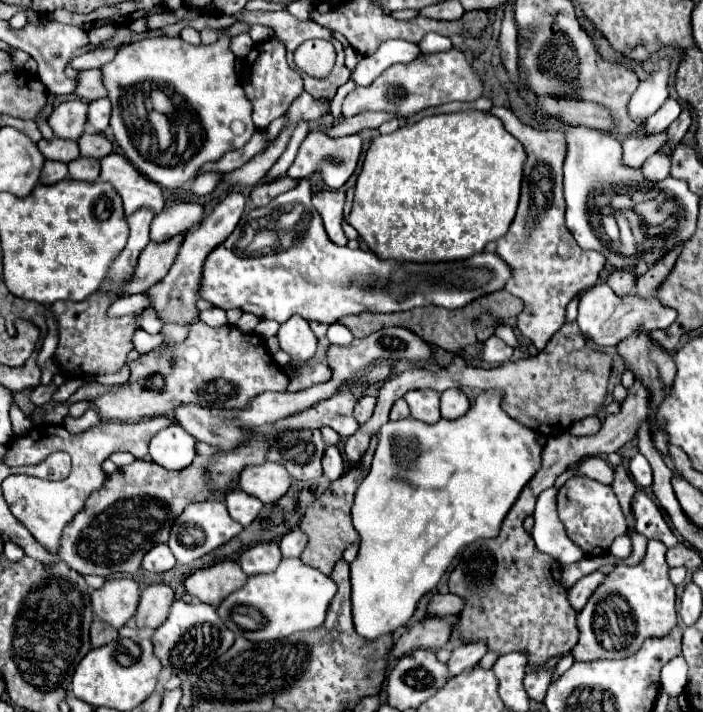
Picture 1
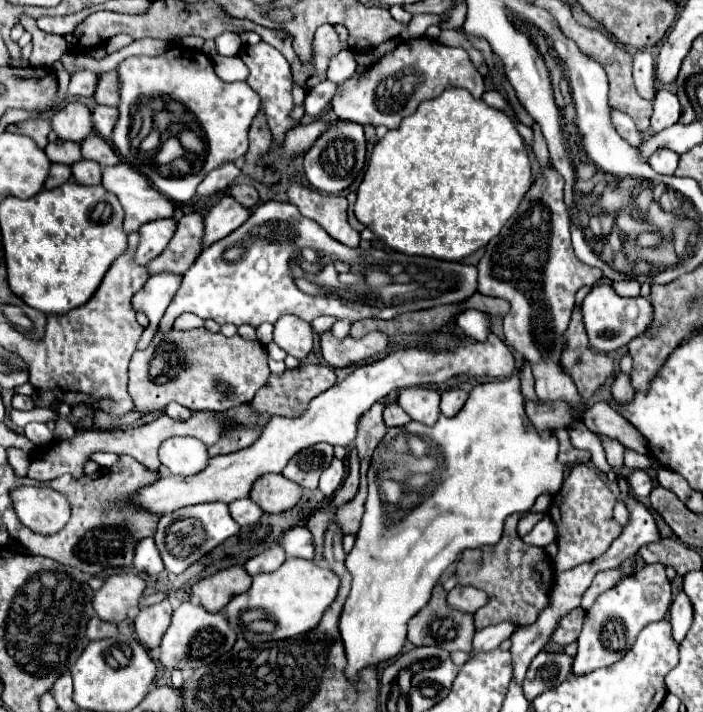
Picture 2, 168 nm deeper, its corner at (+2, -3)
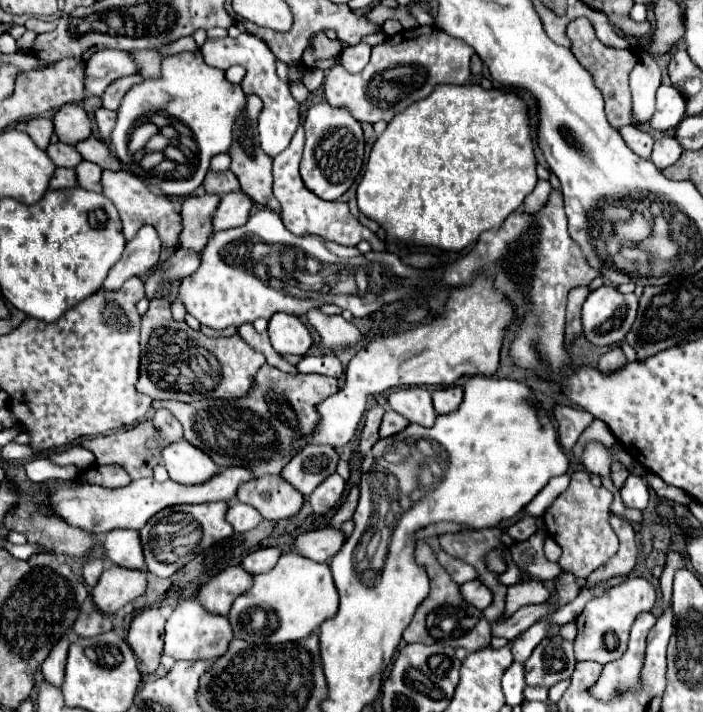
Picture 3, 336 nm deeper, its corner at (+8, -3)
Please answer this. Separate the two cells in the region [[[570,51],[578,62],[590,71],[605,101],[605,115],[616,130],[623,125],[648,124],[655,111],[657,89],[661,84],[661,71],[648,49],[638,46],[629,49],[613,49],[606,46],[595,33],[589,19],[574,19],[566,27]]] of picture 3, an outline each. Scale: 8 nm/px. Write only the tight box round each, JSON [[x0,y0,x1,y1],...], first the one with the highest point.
[[566,17,638,130],[629,46,661,126]]

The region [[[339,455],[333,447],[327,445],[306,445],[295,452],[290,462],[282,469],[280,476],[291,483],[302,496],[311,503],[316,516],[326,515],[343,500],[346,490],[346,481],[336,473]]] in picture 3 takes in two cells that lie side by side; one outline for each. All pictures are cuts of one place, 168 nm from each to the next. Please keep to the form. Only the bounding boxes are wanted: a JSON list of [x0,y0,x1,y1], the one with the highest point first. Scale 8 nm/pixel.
[[280,445,339,497],[307,472,346,516]]

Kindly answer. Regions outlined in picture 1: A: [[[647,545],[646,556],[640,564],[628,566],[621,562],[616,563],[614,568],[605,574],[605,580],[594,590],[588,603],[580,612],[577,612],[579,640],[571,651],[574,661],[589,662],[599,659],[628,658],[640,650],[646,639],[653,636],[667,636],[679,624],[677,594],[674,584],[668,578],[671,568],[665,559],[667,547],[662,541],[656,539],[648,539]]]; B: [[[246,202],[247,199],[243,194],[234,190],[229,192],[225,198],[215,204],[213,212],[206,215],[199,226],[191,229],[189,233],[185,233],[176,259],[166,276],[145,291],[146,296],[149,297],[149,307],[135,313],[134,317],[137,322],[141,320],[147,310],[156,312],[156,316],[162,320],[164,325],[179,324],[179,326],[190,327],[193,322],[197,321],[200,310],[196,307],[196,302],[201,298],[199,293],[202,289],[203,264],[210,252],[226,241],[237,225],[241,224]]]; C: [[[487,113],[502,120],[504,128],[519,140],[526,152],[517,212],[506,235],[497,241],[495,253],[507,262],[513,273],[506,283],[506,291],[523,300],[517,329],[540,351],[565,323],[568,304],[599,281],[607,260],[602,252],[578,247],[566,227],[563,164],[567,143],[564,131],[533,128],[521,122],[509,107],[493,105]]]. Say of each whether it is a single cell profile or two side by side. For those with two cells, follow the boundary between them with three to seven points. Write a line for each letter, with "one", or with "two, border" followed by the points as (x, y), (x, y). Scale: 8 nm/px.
A: one
B: one
C: one

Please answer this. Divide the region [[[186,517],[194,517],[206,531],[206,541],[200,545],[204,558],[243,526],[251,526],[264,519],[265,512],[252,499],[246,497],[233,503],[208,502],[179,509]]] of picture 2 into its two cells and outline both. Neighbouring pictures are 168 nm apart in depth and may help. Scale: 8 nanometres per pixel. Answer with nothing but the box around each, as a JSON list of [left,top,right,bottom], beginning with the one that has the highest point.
[[229,497,265,527],[179,502,242,558]]

